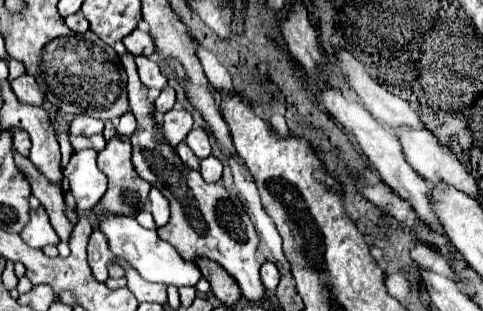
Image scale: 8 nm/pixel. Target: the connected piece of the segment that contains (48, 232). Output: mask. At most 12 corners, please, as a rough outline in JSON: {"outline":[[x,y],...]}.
{"outline":[[43,208],[31,210],[21,238],[33,248],[59,244]]}

